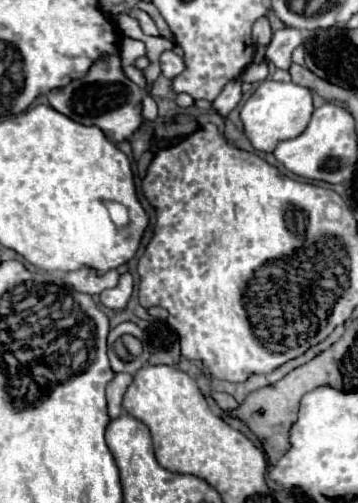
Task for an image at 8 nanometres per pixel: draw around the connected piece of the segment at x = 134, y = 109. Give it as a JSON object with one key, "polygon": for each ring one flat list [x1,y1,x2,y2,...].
{"polygon":[[110,57,106,63,94,63,86,77,76,79,62,89,50,91,48,101,62,115,82,125,96,125,112,143,120,143,142,123,142,95,142,89,124,75,120,57]]}

